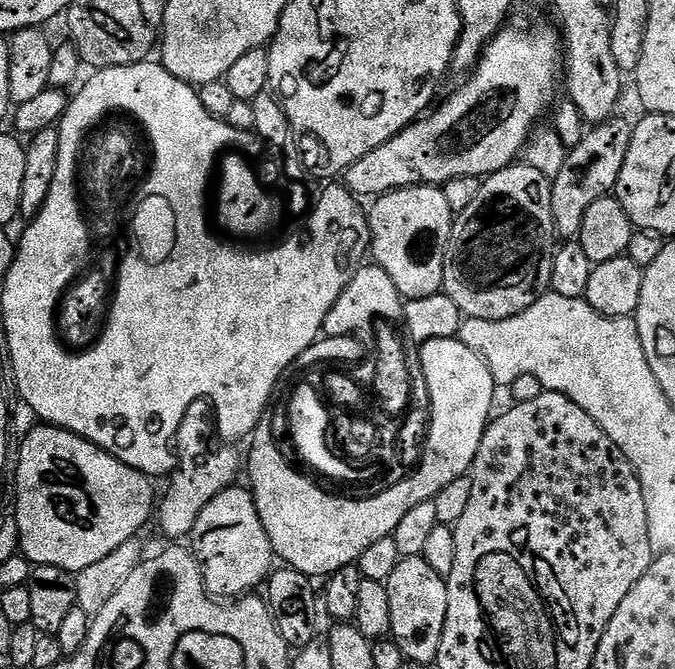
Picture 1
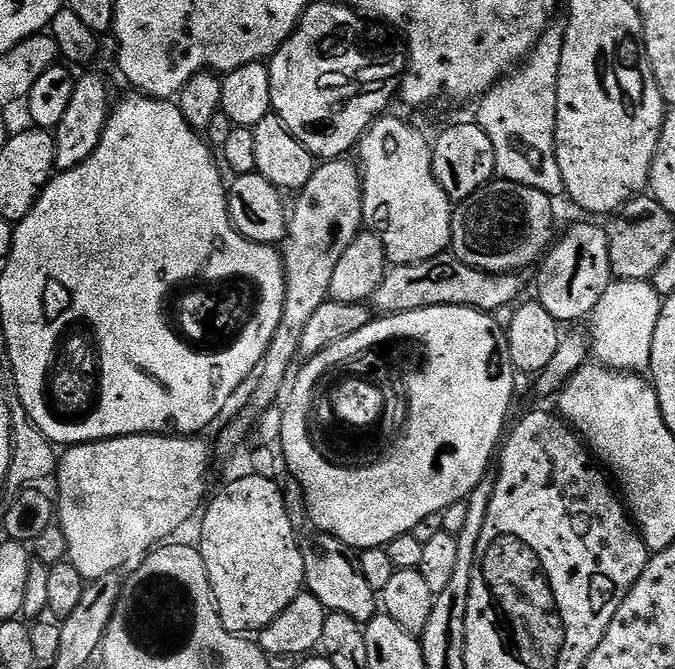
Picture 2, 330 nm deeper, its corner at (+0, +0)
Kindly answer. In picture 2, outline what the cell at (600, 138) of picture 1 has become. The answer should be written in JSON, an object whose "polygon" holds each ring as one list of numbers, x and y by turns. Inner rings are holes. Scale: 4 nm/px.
{"polygon":[[445,254,426,258,426,262,389,267,370,304,380,314,409,312,430,306,466,306,496,314,499,308,511,309,521,299,520,291,524,288,522,277,515,272,483,272,480,268,466,266,466,262,456,256]]}

